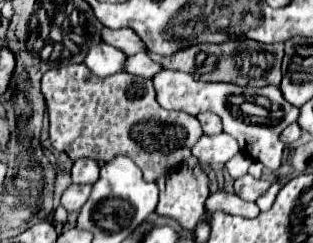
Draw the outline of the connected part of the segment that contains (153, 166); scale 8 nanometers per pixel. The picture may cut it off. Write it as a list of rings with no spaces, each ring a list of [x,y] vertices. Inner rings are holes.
[[[82,63],[54,67],[42,75],[42,95],[50,115],[50,141],[56,151],[66,153],[72,161],[88,157],[98,163],[110,161],[116,155],[126,155],[142,169],[146,181],[154,181],[154,177],[158,177],[160,173],[166,173],[168,169],[186,161],[190,157],[194,141],[202,137],[202,129],[196,117],[188,113],[160,109],[152,89],[152,81],[144,77],[132,77],[128,73],[96,77],[88,73]]]

